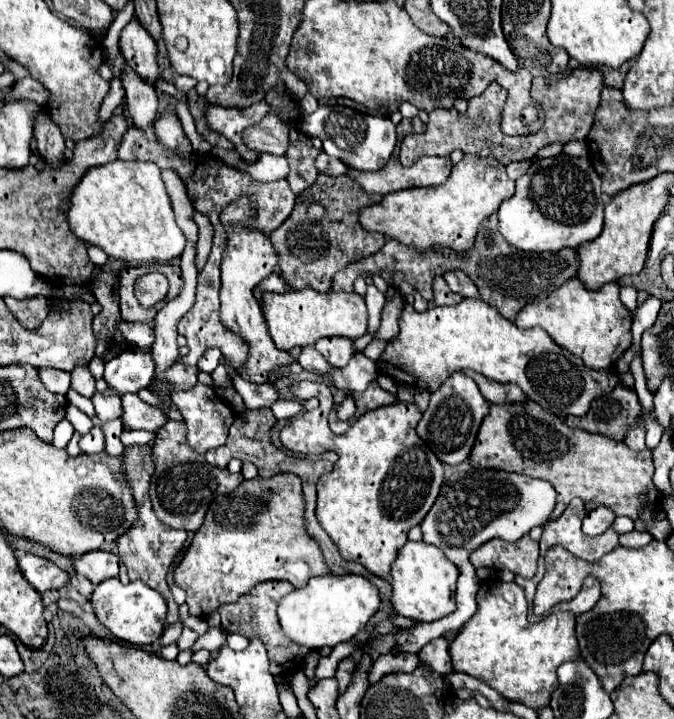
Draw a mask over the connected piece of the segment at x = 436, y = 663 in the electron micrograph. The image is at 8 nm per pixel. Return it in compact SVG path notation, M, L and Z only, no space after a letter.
M445 636L441 638L435 638L431 640L429 644L425 644L419 652L419 658L421 660L427 660L427 664L431 664L431 668L443 676L449 676L453 672L451 668L451 658L449 658L449 652L447 652L447 640Z

